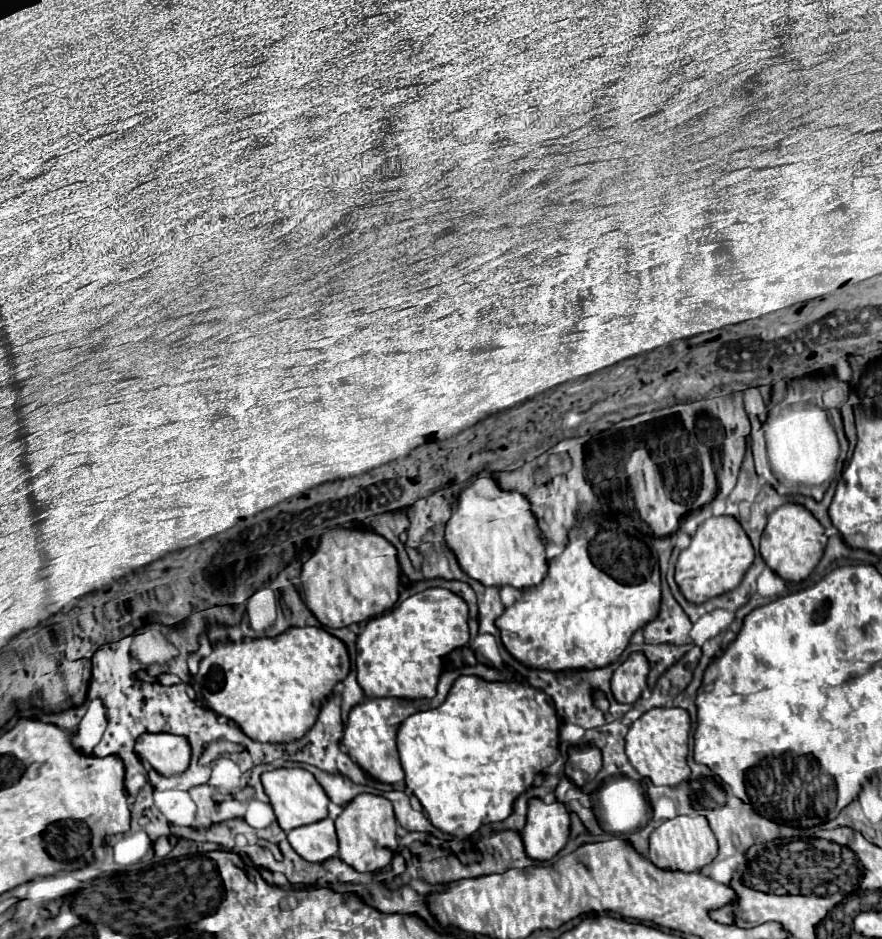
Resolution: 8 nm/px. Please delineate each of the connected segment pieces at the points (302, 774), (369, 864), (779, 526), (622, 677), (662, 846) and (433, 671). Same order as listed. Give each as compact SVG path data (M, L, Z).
M277 768L277 770L265 772L261 780L271 800L271 806L275 810L277 822L285 832L329 818L329 796L325 794L325 790L321 788L321 784L315 780L311 772L303 768Z
M375 794L355 796L335 820L335 828L339 836L339 858L357 872L375 872L391 864L399 846L399 836L393 804L387 798Z
M785 504L769 516L767 528L761 538L761 556L779 578L789 582L801 582L815 570L825 552L827 536L823 532L823 526L803 506Z
M633 652L613 674L611 692L621 704L635 704L647 688L649 662L641 652Z
M675 816L653 830L653 834L649 836L649 844L649 858L657 868L679 872L699 872L715 860L719 850L717 838L711 832L705 816Z
M429 588L421 594L415 594L377 618L371 618L363 632L357 638L357 682L363 688L367 698L407 698L421 700L433 698L437 694L437 682L443 672L443 658L457 648L463 648L470 641L468 627L469 611L463 598L445 590L445 588Z

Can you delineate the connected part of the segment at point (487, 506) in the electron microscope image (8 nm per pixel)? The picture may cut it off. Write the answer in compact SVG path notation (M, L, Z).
M479 478L469 488L465 488L459 496L459 504L453 512L453 516L447 522L445 530L447 546L457 556L457 562L461 570L471 576L473 580L481 582L483 586L513 586L513 588L529 588L539 584L547 574L547 558L543 542L539 540L539 528L537 520L529 510L529 502L519 492L505 492L497 486L491 478Z

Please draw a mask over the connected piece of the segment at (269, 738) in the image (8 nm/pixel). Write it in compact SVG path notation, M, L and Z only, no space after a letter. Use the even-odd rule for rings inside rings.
M305 626L289 628L277 638L217 644L213 652L199 662L199 672L193 676L191 686L195 686L197 704L235 722L249 738L269 744L289 744L303 738L313 728L321 704L331 694L333 686L349 674L349 668L349 654L339 638L331 636L325 628Z

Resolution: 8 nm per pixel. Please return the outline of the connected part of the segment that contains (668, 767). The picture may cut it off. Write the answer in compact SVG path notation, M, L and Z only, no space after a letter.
M653 708L645 712L639 720L635 720L625 736L629 762L643 778L649 778L655 786L679 786L691 774L685 760L689 752L689 732L691 732L691 718L687 710Z

